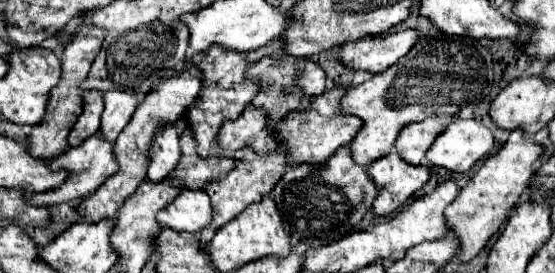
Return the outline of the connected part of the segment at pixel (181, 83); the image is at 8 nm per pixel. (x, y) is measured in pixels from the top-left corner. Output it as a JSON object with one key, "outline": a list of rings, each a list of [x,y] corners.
{"outline":[[[186,68],[178,76],[162,80],[156,90],[146,94],[144,102],[138,104],[132,120],[126,124],[126,128],[120,132],[120,136],[114,142],[114,158],[118,162],[118,172],[110,176],[110,180],[106,180],[106,184],[102,184],[94,194],[86,196],[82,204],[76,208],[82,222],[100,222],[100,220],[116,216],[124,200],[132,196],[132,192],[146,178],[146,164],[148,164],[146,156],[148,156],[148,146],[150,146],[150,140],[154,138],[154,132],[166,124],[174,124],[186,112],[186,108],[196,100],[198,92],[200,92],[200,74],[196,68]]]}

